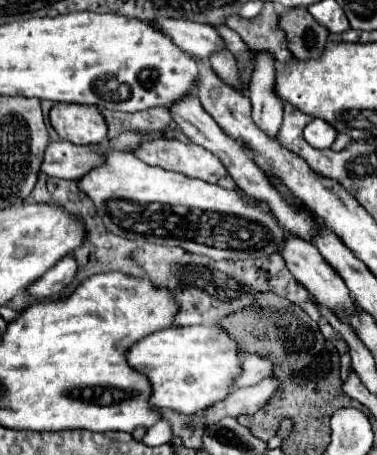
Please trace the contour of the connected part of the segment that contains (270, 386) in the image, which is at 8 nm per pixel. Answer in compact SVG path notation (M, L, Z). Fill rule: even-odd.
M274 376L260 380L256 386L238 388L234 390L234 394L230 394L230 398L226 398L226 402L218 402L214 410L206 410L206 414L200 416L200 422L210 426L220 418L224 418L226 414L230 416L256 414L256 410L260 410L274 396L276 390L278 390L278 380Z

